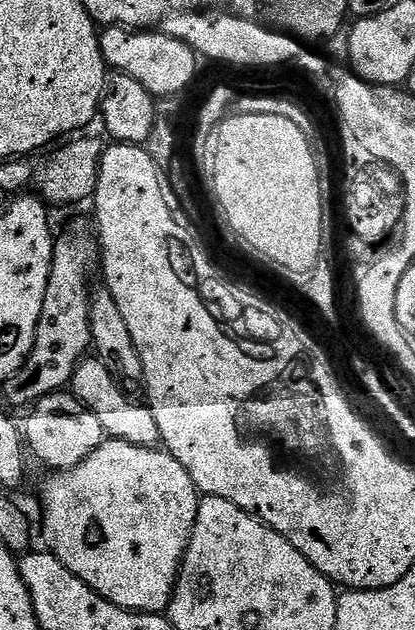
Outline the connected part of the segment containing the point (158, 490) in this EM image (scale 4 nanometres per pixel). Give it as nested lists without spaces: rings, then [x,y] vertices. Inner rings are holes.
[[[108,438],[81,465],[59,469],[43,487],[43,539],[46,550],[56,555],[85,585],[127,611],[163,613],[179,579],[183,554],[197,521],[201,492],[193,485],[185,465],[165,449],[133,445]]]

